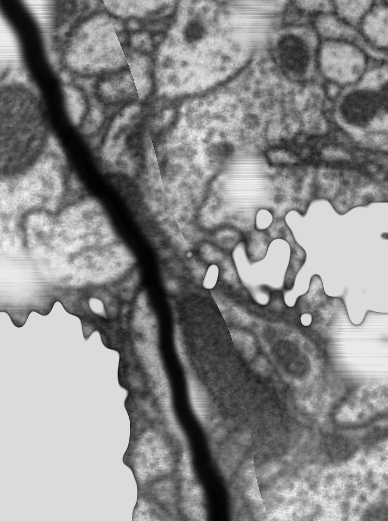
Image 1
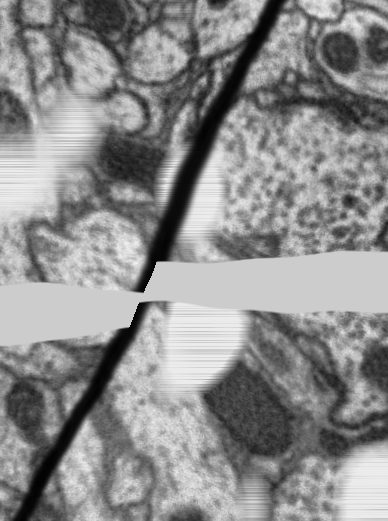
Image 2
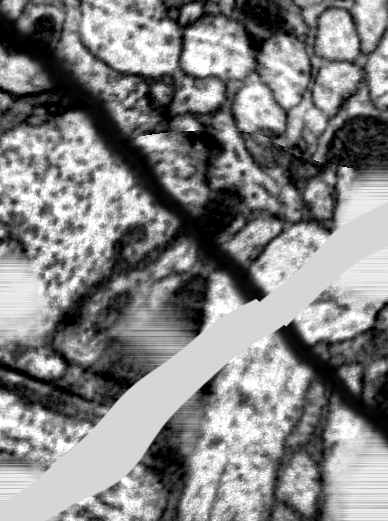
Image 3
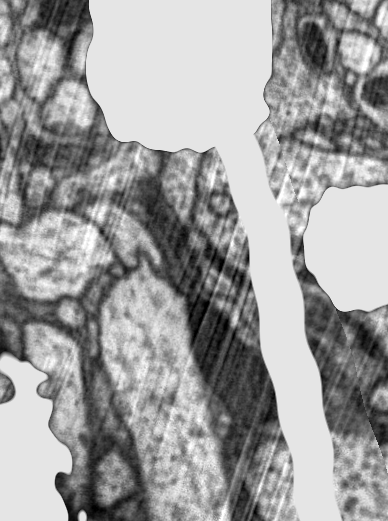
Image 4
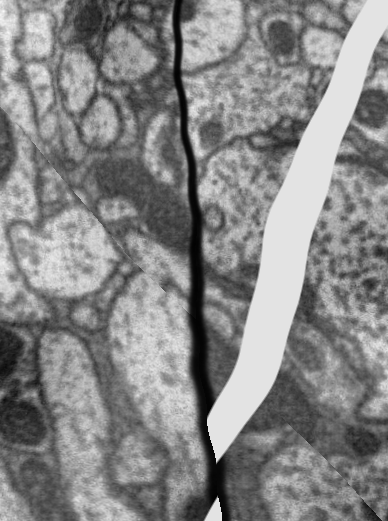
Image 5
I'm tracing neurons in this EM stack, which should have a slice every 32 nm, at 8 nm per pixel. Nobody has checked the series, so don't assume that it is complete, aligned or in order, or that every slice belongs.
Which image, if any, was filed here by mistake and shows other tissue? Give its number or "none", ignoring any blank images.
none

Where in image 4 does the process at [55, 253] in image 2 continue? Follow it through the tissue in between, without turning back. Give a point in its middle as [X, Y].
[59, 252]

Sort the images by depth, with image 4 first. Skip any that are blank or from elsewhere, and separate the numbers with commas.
4, 3, 1, 5, 2

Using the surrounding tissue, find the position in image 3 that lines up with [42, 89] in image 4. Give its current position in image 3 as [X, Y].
[285, 95]

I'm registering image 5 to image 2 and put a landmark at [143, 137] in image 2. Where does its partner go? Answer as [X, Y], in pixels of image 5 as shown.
[122, 146]

